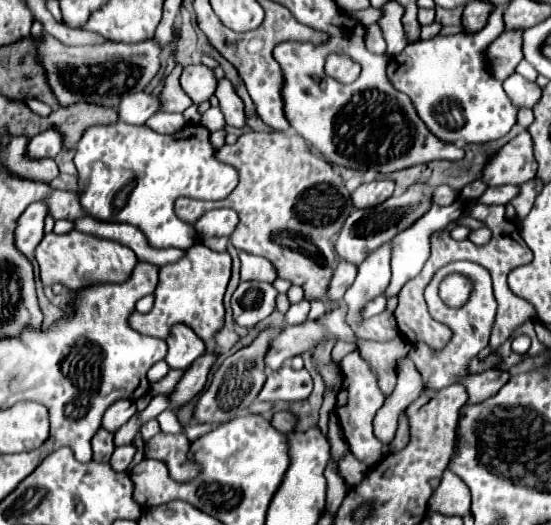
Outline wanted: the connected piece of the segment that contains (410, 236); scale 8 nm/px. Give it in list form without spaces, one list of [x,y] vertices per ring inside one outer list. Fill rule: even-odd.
[[[455,201],[453,205],[447,205],[447,207],[439,207],[439,205],[433,205],[421,219],[417,219],[411,227],[407,227],[407,231],[401,231],[395,239],[393,239],[393,257],[391,257],[391,285],[387,287],[387,293],[379,295],[379,299],[373,299],[371,303],[367,303],[367,307],[363,307],[363,319],[367,317],[373,317],[377,313],[381,313],[385,309],[385,301],[389,295],[395,295],[401,291],[401,287],[413,279],[425,265],[425,261],[429,259],[429,253],[431,253],[431,235],[445,229],[451,221],[459,219],[463,213],[463,205],[459,201]]]

